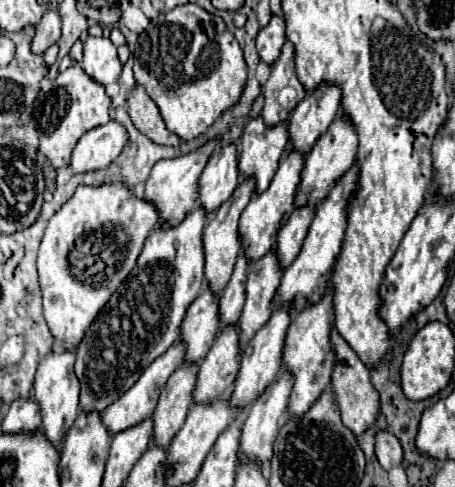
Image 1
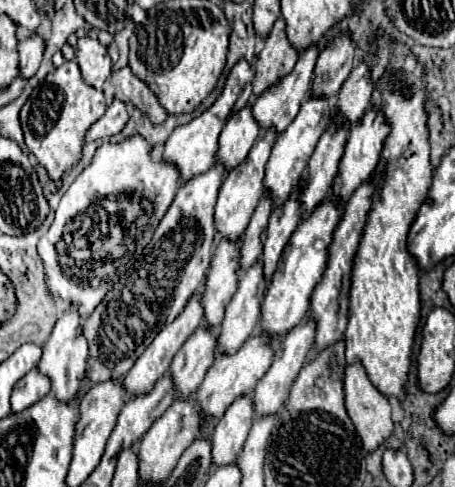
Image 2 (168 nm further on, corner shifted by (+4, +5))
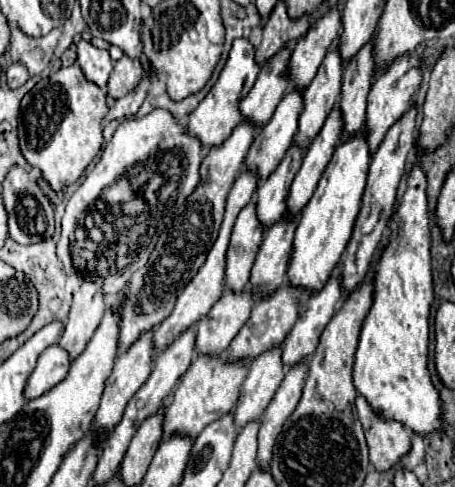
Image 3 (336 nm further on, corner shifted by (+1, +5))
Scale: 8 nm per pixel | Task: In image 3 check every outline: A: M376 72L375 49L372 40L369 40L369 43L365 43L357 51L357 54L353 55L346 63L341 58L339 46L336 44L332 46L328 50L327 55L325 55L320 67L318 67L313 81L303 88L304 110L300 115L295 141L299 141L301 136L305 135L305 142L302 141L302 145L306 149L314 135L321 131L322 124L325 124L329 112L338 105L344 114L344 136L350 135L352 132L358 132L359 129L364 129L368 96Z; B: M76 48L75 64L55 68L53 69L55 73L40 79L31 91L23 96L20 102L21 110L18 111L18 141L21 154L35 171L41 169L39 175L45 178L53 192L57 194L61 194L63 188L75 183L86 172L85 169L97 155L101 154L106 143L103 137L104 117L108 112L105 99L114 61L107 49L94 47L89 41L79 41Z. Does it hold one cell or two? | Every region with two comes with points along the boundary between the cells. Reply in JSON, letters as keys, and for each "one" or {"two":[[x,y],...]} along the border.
{"A":{"two":[[345,63],[343,65],[339,104]]},"B":{"two":[[76,61],[82,74],[106,93]]}}

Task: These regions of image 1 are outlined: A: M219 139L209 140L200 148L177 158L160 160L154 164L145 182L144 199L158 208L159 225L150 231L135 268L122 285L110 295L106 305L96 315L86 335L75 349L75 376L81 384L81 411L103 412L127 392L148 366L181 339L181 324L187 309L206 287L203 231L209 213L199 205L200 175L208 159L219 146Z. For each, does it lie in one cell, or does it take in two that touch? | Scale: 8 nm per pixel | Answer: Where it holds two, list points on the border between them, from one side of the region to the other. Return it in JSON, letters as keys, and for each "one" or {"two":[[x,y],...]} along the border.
{"A":{"two":[[199,205],[190,210],[175,224],[169,222],[159,223]]}}

